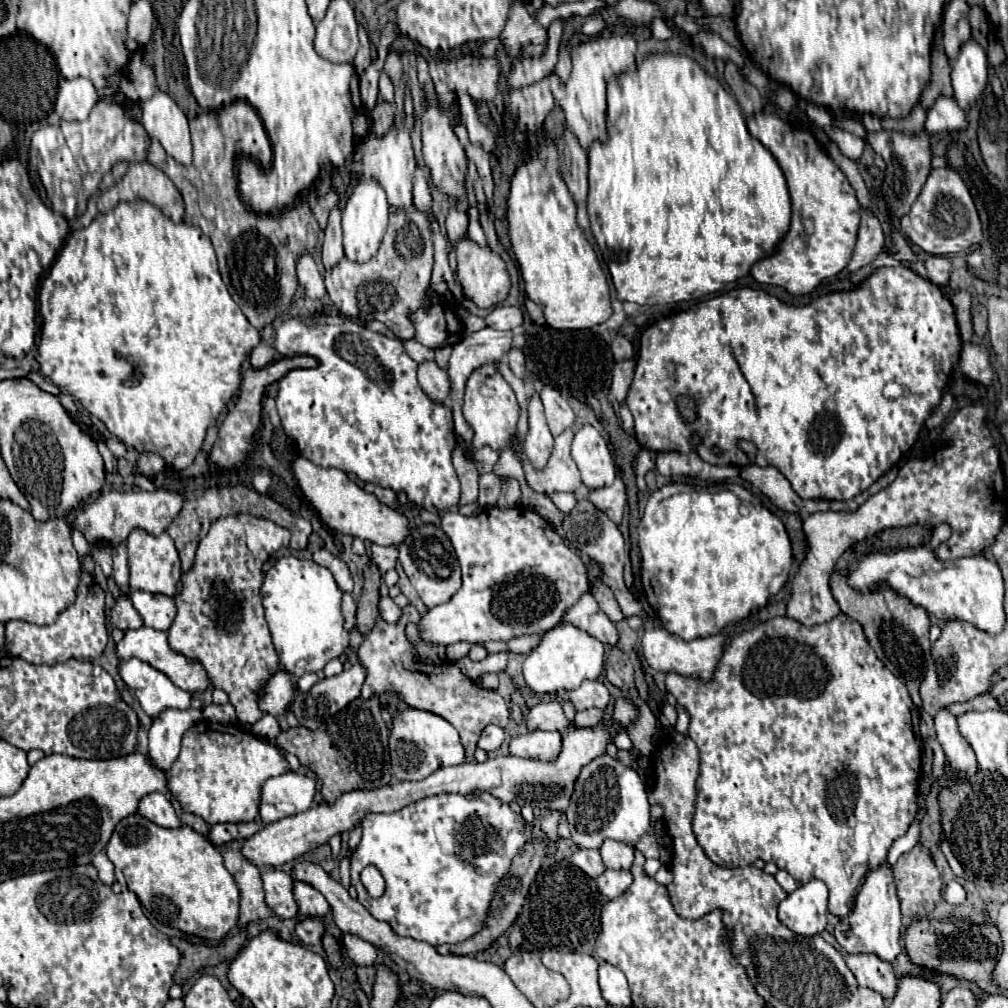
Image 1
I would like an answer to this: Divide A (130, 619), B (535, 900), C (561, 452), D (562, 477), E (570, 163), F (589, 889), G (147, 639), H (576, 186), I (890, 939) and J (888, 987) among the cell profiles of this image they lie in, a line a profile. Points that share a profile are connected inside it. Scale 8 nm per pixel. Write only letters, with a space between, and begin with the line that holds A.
A
B F
C D
E H
G
I
J

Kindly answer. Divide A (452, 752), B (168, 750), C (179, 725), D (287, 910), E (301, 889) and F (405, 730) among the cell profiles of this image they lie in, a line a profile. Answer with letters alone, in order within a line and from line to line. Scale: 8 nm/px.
A F
B C
D
E

